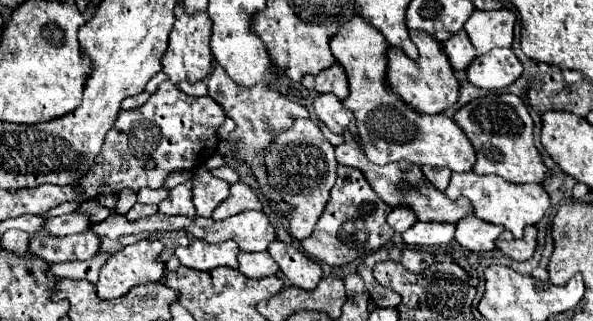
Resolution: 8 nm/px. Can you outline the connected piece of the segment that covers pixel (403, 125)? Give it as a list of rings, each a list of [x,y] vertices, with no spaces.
[[[355,17],[345,23],[331,39],[331,51],[335,59],[343,65],[349,79],[349,97],[343,101],[343,105],[351,109],[357,119],[359,141],[369,161],[385,165],[405,159],[415,165],[447,167],[451,171],[471,171],[475,165],[475,151],[465,133],[461,133],[457,123],[453,123],[453,119],[441,113],[423,115],[403,103],[393,91],[387,91],[387,47],[389,43],[383,39],[383,35],[361,17]]]

